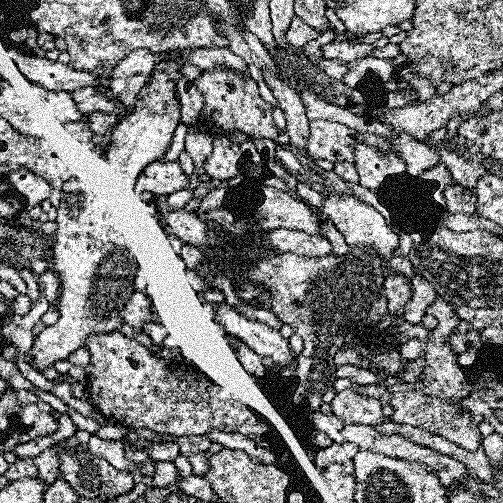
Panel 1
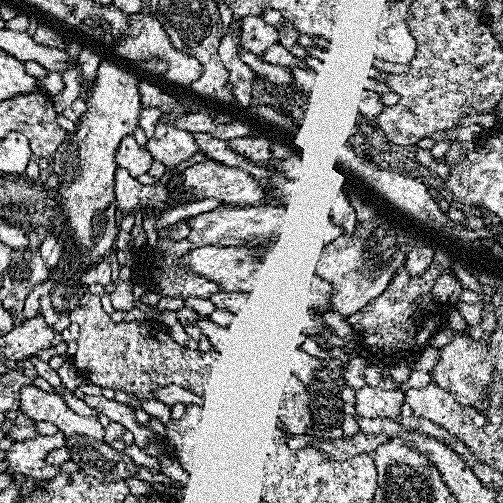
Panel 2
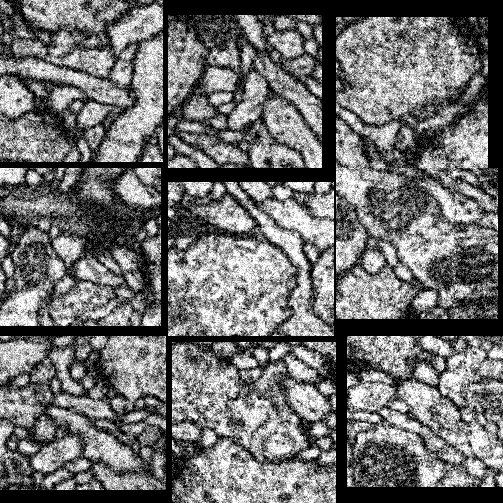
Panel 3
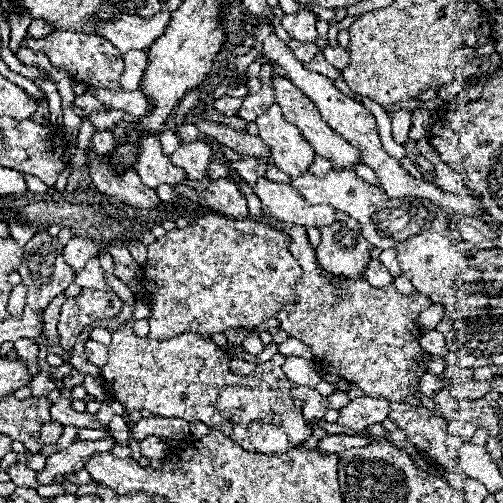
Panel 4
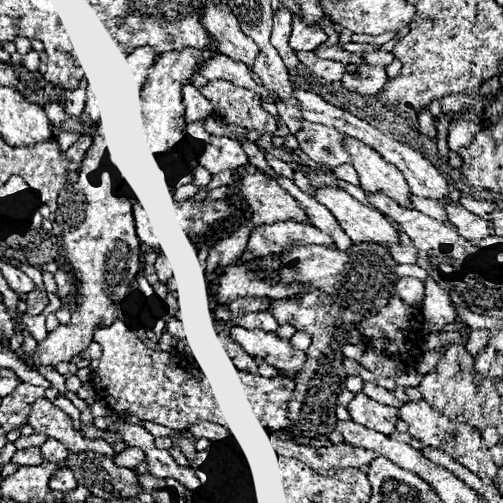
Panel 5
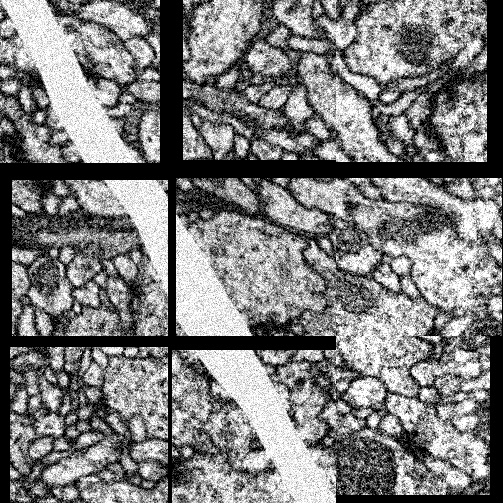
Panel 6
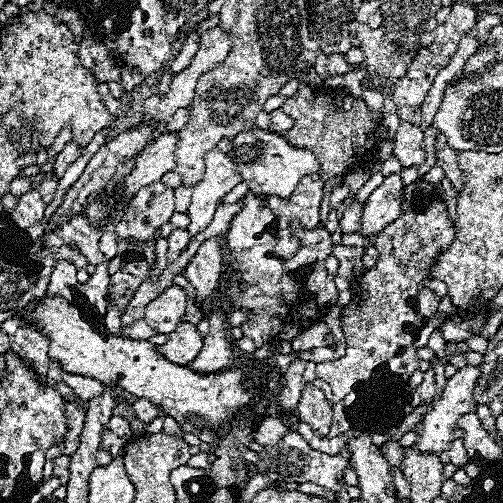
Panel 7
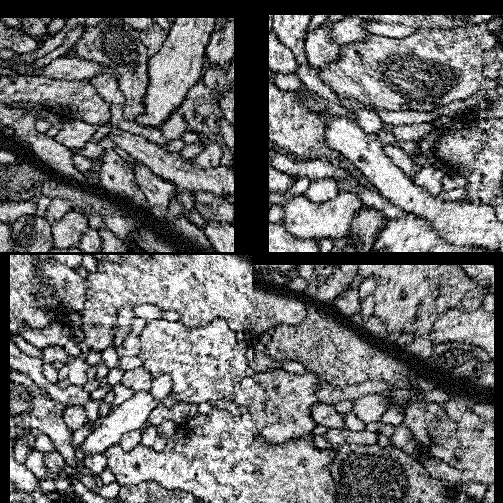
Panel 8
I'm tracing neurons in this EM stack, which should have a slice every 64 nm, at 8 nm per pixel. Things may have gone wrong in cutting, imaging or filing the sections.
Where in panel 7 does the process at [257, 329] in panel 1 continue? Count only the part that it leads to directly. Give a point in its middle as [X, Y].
[385, 204]

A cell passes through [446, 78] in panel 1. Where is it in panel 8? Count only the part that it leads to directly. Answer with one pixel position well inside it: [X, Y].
[443, 69]

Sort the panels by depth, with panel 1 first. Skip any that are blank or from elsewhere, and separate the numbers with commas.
1, 5, 2, 7, 3, 4, 6, 8

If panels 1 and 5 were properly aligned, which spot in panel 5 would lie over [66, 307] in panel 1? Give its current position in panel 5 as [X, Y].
[76, 304]

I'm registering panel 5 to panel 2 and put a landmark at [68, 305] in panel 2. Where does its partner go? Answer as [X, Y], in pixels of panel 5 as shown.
[91, 326]

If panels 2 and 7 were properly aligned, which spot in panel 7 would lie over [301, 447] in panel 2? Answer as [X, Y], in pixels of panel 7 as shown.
[459, 224]

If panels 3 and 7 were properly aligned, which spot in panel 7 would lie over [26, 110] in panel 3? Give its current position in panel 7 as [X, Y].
[124, 476]

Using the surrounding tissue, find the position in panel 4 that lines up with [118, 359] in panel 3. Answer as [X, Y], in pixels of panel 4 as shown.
[120, 373]

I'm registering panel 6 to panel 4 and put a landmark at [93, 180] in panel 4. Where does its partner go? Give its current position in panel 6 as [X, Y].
[83, 207]

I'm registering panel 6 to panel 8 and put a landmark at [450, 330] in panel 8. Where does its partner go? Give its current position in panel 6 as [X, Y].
[492, 313]

